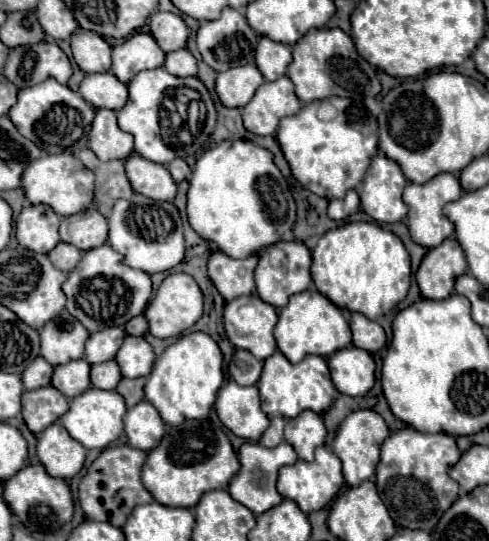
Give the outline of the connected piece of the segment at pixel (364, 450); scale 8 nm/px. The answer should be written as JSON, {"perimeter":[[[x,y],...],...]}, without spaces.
{"perimeter":[[[369,409],[353,411],[341,423],[341,427],[337,431],[337,437],[335,437],[335,443],[333,443],[333,453],[341,459],[343,477],[351,487],[357,487],[365,479],[373,479],[375,467],[379,463],[379,449],[381,449],[381,443],[385,441],[387,435],[389,435],[389,427],[383,421],[383,417],[375,411],[369,411]]]}

